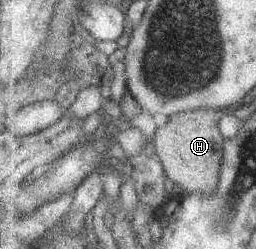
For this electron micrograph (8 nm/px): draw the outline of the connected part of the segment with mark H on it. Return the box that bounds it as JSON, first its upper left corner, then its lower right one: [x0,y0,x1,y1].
[152,108,227,195]

